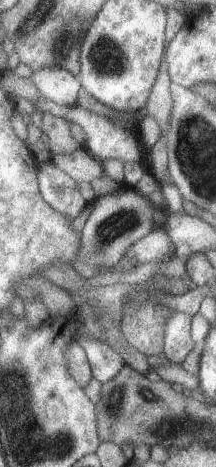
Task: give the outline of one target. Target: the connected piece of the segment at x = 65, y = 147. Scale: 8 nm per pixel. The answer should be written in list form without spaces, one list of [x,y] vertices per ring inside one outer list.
[[[52,112],[43,113],[42,129],[50,139],[50,150],[54,155],[74,154],[86,146],[76,136],[73,136],[72,123],[69,120],[56,116]]]

